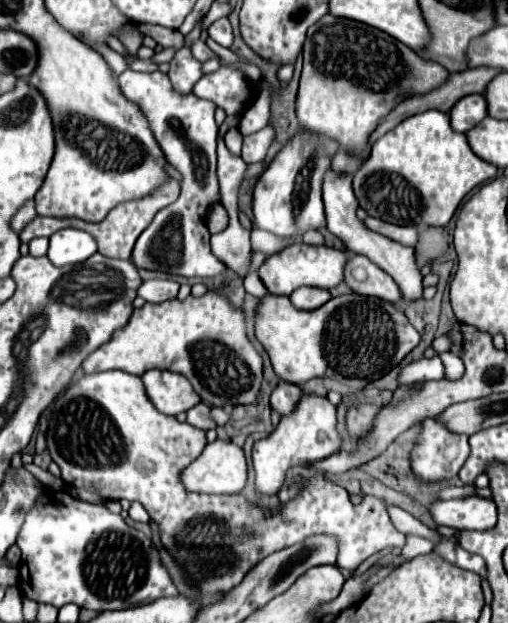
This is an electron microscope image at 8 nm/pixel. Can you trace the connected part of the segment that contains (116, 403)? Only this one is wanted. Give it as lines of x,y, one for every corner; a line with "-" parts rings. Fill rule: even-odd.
106,371
106,373
84,375
80,381
76,381
74,385
70,385
68,391
64,391
64,393
50,405
50,411
52,411
52,413
50,413
50,425
48,425
46,443
48,443
48,451
50,451
52,459
54,459
54,463
56,463
56,465
60,467
60,471
62,471
62,479
64,479
68,485
78,487
78,489
80,489
80,487
94,487
94,489
98,487
100,497
106,499
106,501
112,501
112,499
114,499
114,501
128,499
128,501
138,501
138,503
142,503
144,509
148,511
150,519
156,521
158,527
160,527
160,541
162,541
164,549
166,549
166,551
174,557
174,561
184,569
184,575
186,575
186,579
188,579
188,585
190,585
192,589
198,589
200,595
212,595
212,593
226,593
226,591
230,591
230,589
236,587
236,585
244,579
244,575
246,575
256,563
260,563
266,555
270,555
270,553
274,553
274,551
280,551
280,549
286,549
286,547
290,547
290,545
294,545
294,543
300,543
302,539
306,539
306,537
310,537
310,535
316,535
316,533
330,533
330,535
334,535
334,537
338,539
340,551
338,551
336,565
342,567
342,569
348,569
348,571
356,571
356,567
358,567
364,559
368,559
370,555
378,553
378,551
384,549
384,547
390,547
390,545
394,545
394,547
404,547
404,541
406,541
406,539
404,539
404,535
392,525
392,521
390,521
390,517
388,517
388,511
386,511
386,503
384,503
382,499
368,495
368,497
364,499
362,505
352,505
350,499
348,499
348,491
346,491
344,487
340,487
340,485
330,483
330,481
324,479
322,475
314,475
314,477
302,481
300,493
298,493
294,499
282,503
278,511
266,511
266,509
262,509
262,507
250,503
250,501
244,499
242,495
198,495
198,493
188,493
188,491
182,487
182,483
180,483
180,471
182,471
186,465
190,465
190,463
196,459
196,455
202,453
202,449
206,447
206,431
196,429
196,427
192,427
190,423
180,423
176,417
170,417
170,415
160,413
160,411
152,405
152,401
148,399
142,379
136,377
136,375
122,373
122,371

